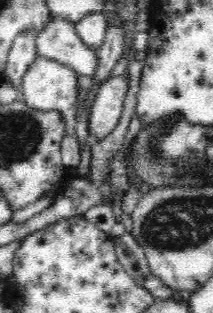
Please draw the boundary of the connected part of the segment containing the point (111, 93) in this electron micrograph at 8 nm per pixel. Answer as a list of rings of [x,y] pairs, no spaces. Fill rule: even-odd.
[[[125,74],[112,77],[99,86],[91,105],[87,122],[89,138],[93,141],[108,136],[121,121],[130,79]]]

